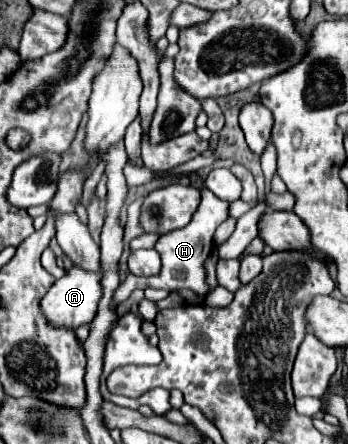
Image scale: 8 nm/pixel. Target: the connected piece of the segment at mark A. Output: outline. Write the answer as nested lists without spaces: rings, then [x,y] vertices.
[[[68,266],[66,274],[54,282],[54,286],[48,290],[48,294],[42,300],[42,310],[46,314],[46,318],[52,324],[58,326],[70,326],[70,328],[78,328],[84,322],[90,322],[90,318],[94,318],[96,312],[96,298],[102,296],[102,270],[98,272],[88,272],[82,270],[78,266]]]

